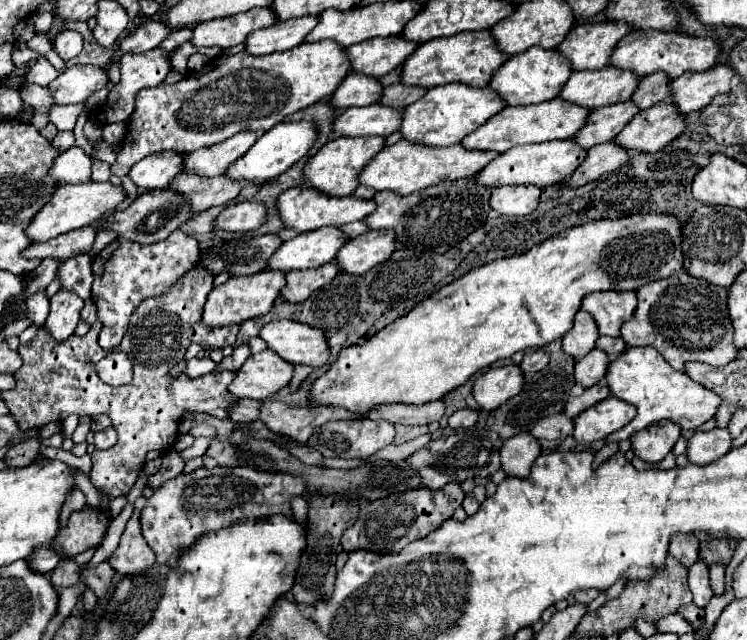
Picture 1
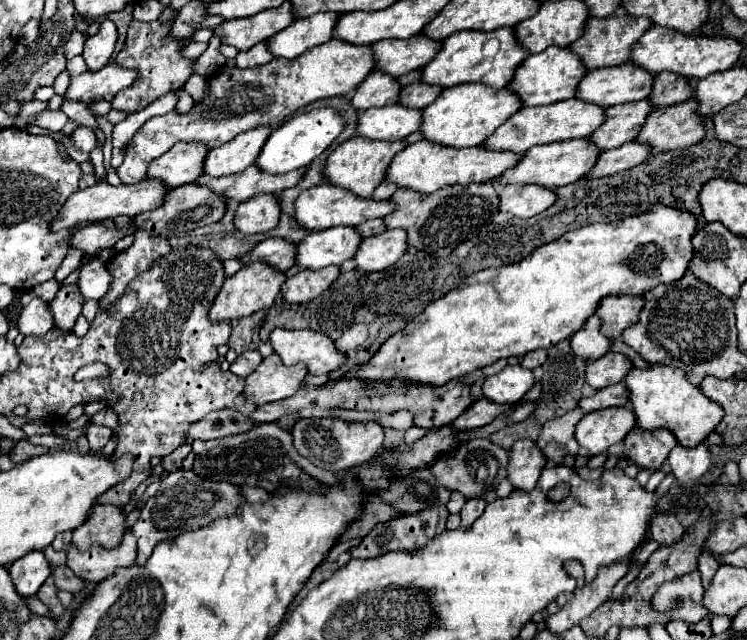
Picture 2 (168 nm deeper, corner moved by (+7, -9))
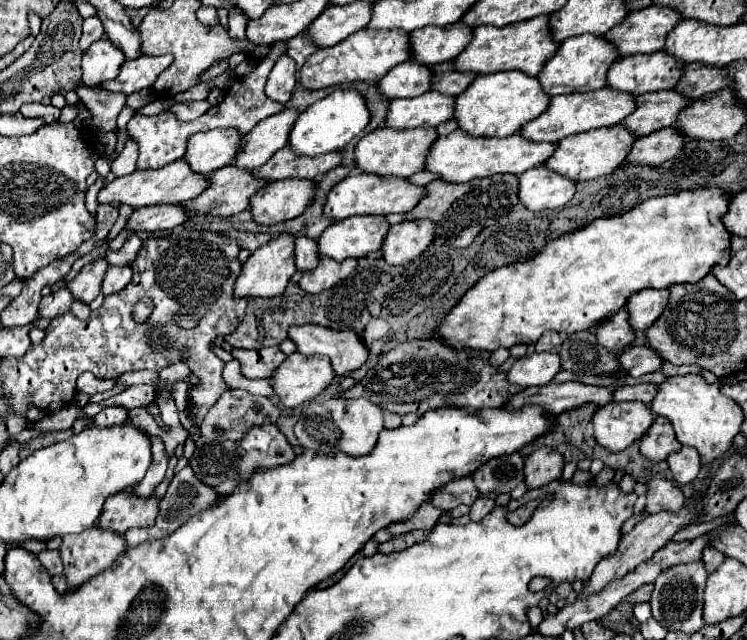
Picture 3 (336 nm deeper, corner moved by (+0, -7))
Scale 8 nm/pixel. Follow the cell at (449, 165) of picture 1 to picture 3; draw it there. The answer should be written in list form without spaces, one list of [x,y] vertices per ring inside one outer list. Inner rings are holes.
[[[456,129],[454,133],[446,135],[446,137],[438,137],[426,157],[426,171],[436,173],[440,177],[440,181],[446,183],[466,183],[478,177],[490,177],[496,173],[514,173],[520,175],[524,171],[528,171],[530,167],[542,165],[552,151],[556,149],[556,145],[552,143],[532,143],[522,139],[518,133],[504,137],[504,139],[496,139],[496,137],[468,137],[466,133],[460,133],[460,129]]]

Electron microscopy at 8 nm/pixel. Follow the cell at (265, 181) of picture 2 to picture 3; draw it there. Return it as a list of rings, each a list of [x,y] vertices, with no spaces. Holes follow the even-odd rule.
[[[288,147],[276,151],[266,165],[252,171],[256,179],[280,181],[280,179],[310,179],[316,181],[326,171],[340,163],[340,153],[328,153],[324,157],[296,157]]]

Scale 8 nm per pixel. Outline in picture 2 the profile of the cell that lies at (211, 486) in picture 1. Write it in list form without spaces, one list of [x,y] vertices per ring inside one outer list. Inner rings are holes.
[[[177,469],[169,473],[161,481],[161,489],[157,491],[157,495],[153,495],[145,503],[139,521],[131,527],[131,533],[137,537],[137,563],[145,563],[153,547],[161,541],[175,539],[185,531],[195,531],[199,527],[205,527],[213,519],[235,515],[241,503],[243,497],[239,495],[237,485],[201,479],[193,471],[185,471],[185,469]]]

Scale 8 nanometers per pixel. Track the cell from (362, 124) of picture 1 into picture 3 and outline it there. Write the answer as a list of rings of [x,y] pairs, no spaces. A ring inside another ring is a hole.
[[[428,91],[414,99],[394,99],[386,111],[384,127],[390,129],[414,129],[414,127],[436,127],[452,117],[454,97]]]

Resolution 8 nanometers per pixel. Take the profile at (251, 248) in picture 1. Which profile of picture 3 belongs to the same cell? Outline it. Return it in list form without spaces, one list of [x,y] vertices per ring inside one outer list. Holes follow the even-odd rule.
[[[300,235],[296,237],[294,241],[294,259],[296,259],[296,269],[298,271],[308,271],[308,269],[314,269],[320,261],[318,257],[318,247],[316,247],[316,241]]]

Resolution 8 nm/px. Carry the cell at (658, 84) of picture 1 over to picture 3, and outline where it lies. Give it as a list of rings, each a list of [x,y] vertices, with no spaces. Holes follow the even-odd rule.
[[[684,65],[682,79],[674,87],[674,91],[694,101],[704,97],[706,93],[726,89],[726,87],[728,81],[724,81],[724,69],[704,69],[704,65]]]

